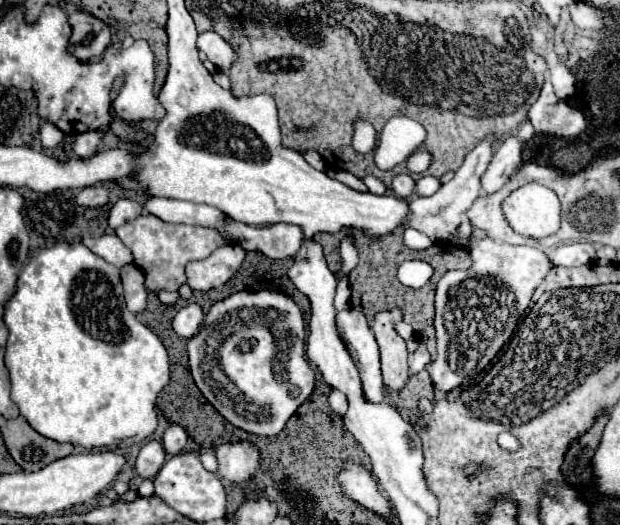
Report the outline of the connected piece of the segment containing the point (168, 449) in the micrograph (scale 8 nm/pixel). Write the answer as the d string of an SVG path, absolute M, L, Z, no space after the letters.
M170 424L168 430L162 436L162 448L168 456L176 456L180 452L184 452L184 446L188 442L188 434L182 426L178 424Z

